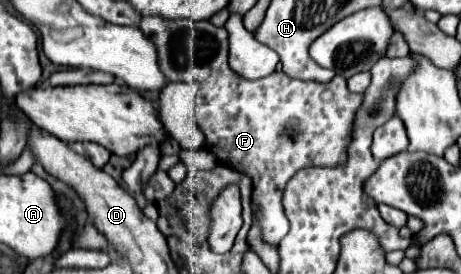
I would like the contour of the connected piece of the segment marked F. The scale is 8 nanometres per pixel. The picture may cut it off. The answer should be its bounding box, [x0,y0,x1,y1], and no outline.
[140,19,364,245]

